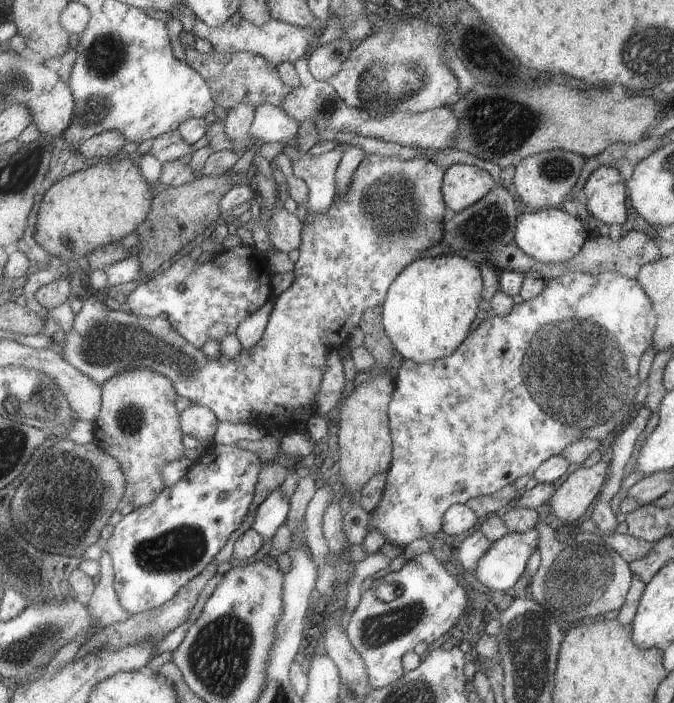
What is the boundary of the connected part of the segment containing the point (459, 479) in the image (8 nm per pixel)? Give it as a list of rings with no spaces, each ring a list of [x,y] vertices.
[[[567,272],[565,276],[547,282],[549,286],[541,296],[535,300],[527,300],[515,306],[515,312],[509,316],[495,316],[479,324],[477,330],[471,332],[471,336],[463,342],[463,346],[451,354],[449,358],[435,360],[429,364],[419,364],[415,360],[403,360],[401,368],[395,372],[395,396],[391,402],[391,428],[393,428],[393,440],[395,440],[395,456],[391,470],[387,472],[387,484],[383,488],[381,500],[375,506],[373,512],[369,512],[369,530],[377,532],[387,544],[395,546],[407,546],[419,538],[429,538],[429,534],[437,534],[443,530],[445,514],[457,506],[467,504],[473,498],[481,496],[493,496],[499,490],[511,486],[519,476],[531,476],[535,474],[547,460],[553,456],[561,456],[567,446],[575,444],[577,440],[589,438],[589,440],[603,440],[609,444],[609,436],[617,424],[623,420],[627,412],[627,398],[629,388],[641,386],[637,380],[639,374],[639,362],[645,350],[653,346],[657,320],[655,320],[655,308],[651,302],[651,296],[641,286],[639,280],[633,280],[629,276],[623,276],[619,272],[603,272],[599,276],[595,274],[583,274],[583,272]]]

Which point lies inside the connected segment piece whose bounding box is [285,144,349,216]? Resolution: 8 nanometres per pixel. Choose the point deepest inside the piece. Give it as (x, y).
(320, 173)

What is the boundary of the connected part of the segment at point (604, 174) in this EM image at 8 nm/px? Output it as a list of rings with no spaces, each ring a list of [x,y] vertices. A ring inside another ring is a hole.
[[[597,166],[589,174],[587,184],[583,186],[587,196],[587,210],[595,220],[605,224],[625,224],[627,214],[627,182],[623,182],[617,166]]]

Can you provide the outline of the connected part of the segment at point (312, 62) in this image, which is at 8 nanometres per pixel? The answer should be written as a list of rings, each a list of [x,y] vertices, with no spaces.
[[[339,38],[333,44],[317,48],[309,58],[309,68],[319,82],[329,82],[333,76],[337,76],[343,70],[345,60],[349,58],[351,58],[351,46],[347,40]]]

